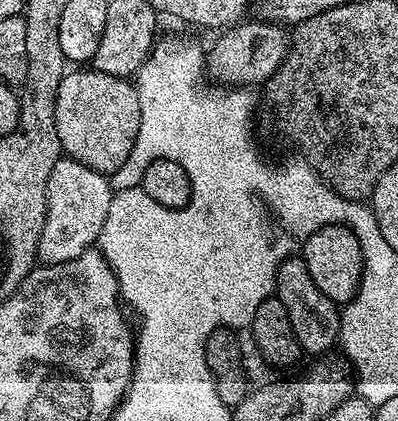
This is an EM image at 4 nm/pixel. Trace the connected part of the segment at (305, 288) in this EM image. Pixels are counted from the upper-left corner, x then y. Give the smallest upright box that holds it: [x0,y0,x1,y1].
[274,255,341,355]

